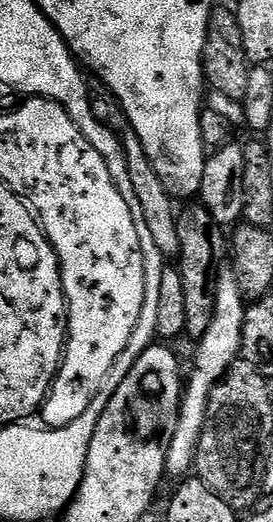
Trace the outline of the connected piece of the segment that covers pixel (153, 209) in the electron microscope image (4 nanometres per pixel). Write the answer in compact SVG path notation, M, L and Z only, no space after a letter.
M97 87L92 90L93 110L100 121L110 125L112 129L124 131L120 134L123 143L123 151L127 155L127 171L131 174L131 183L135 190L135 196L139 198L139 211L143 211L143 220L147 228L151 230L153 242L159 247L159 251L166 259L180 258L179 251L179 227L177 226L178 210L173 209L175 198L163 187L163 179L155 175L155 167L151 167L151 159L147 159L147 151L143 151L143 143L139 143L139 135L129 128L129 120L125 118L125 112L120 103L113 98L112 93L104 87Z

